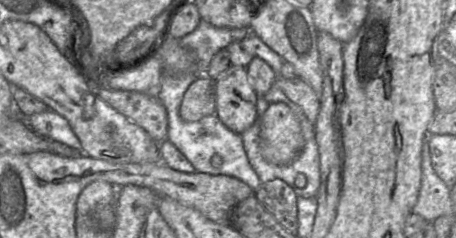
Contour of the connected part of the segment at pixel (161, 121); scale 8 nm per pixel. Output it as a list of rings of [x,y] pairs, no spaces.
[[[96,86],[98,96],[112,108],[143,128],[158,144],[167,140],[168,115],[158,97],[136,91]]]

